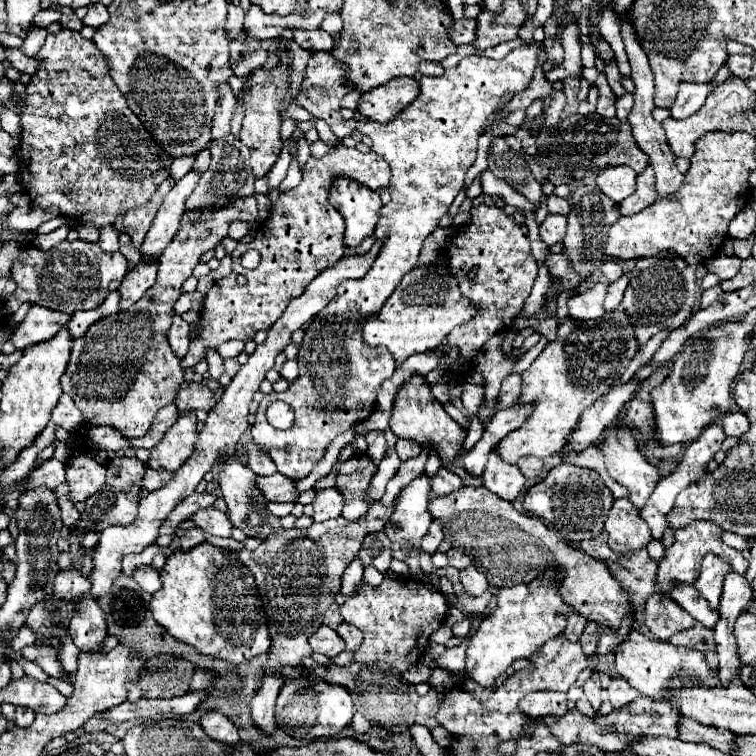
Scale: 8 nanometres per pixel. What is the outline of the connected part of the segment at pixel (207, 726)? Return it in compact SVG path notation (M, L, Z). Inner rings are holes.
M216 710L206 712L202 718L202 728L208 738L222 742L226 746L236 746L236 742L240 742L236 726L222 712L216 712Z

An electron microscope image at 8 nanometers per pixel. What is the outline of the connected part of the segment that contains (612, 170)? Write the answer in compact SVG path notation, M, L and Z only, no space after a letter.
M610 166L596 176L596 184L608 198L622 202L636 188L636 172L630 166Z

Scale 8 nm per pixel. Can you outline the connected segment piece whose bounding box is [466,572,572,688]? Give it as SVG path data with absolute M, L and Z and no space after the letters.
M552 572L552 574L542 574L536 578L536 582L532 584L518 584L512 588L500 588L500 592L496 594L496 606L488 612L488 616L480 622L476 634L472 636L472 640L468 642L468 650L466 650L466 674L476 680L480 686L490 688L496 684L496 680L512 666L514 660L518 658L528 658L534 650L538 650L544 642L548 642L550 638L562 634L564 626L566 626L566 614L572 610L560 596L558 586L554 586L552 582L558 582L560 574Z

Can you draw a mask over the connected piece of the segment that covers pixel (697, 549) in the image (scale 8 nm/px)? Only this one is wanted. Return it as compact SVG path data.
M704 520L692 522L690 526L676 530L676 542L670 548L666 548L666 552L664 552L664 556L662 556L660 564L658 564L658 578L656 578L658 590L656 590L656 594L666 598L668 590L674 584L688 584L688 586L692 586L696 582L696 574L700 574L700 562L702 562L706 552L718 552L718 556L724 562L728 562L734 570L740 570L740 574L746 574L748 572L748 560L738 550L726 546L720 540L720 534L722 534L720 526L716 526L712 522L704 522Z

